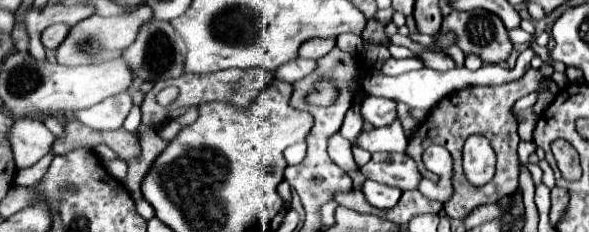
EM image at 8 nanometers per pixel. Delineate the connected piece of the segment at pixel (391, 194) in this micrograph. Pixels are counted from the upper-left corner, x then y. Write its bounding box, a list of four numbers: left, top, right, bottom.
[363,180,401,208]

